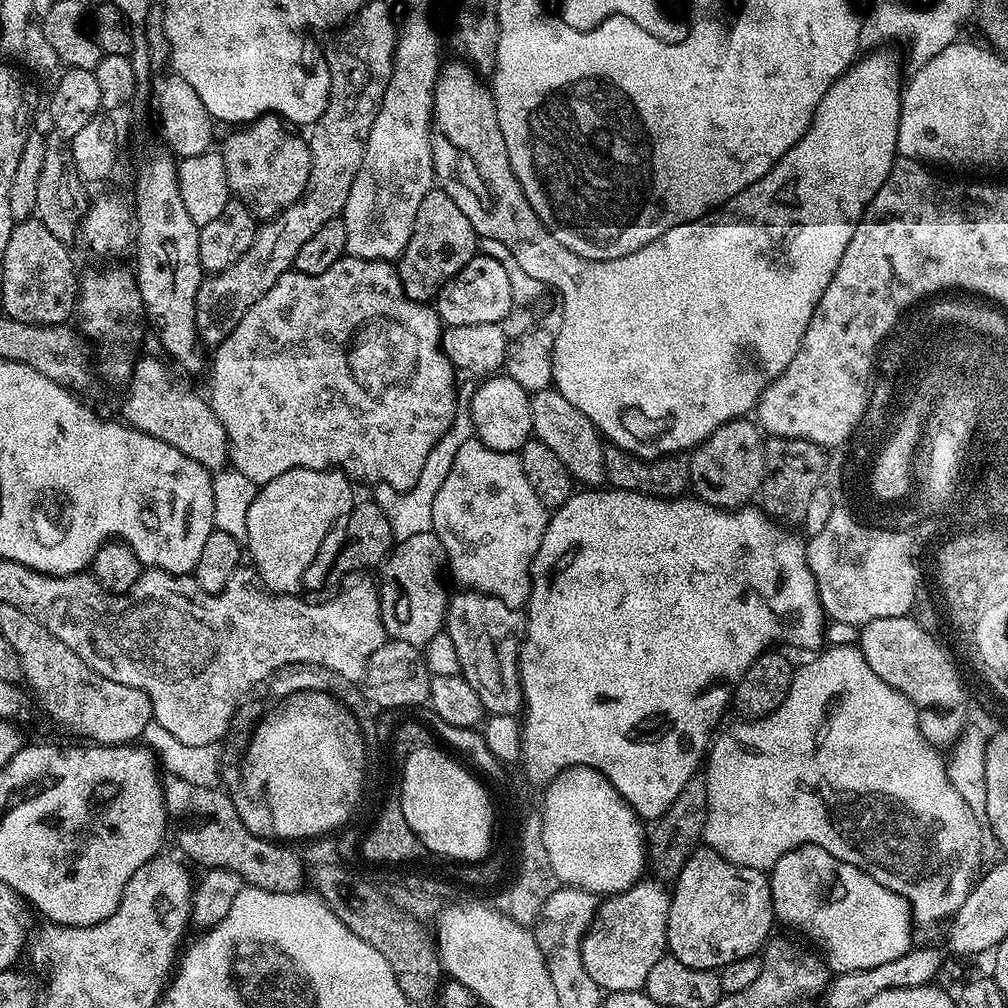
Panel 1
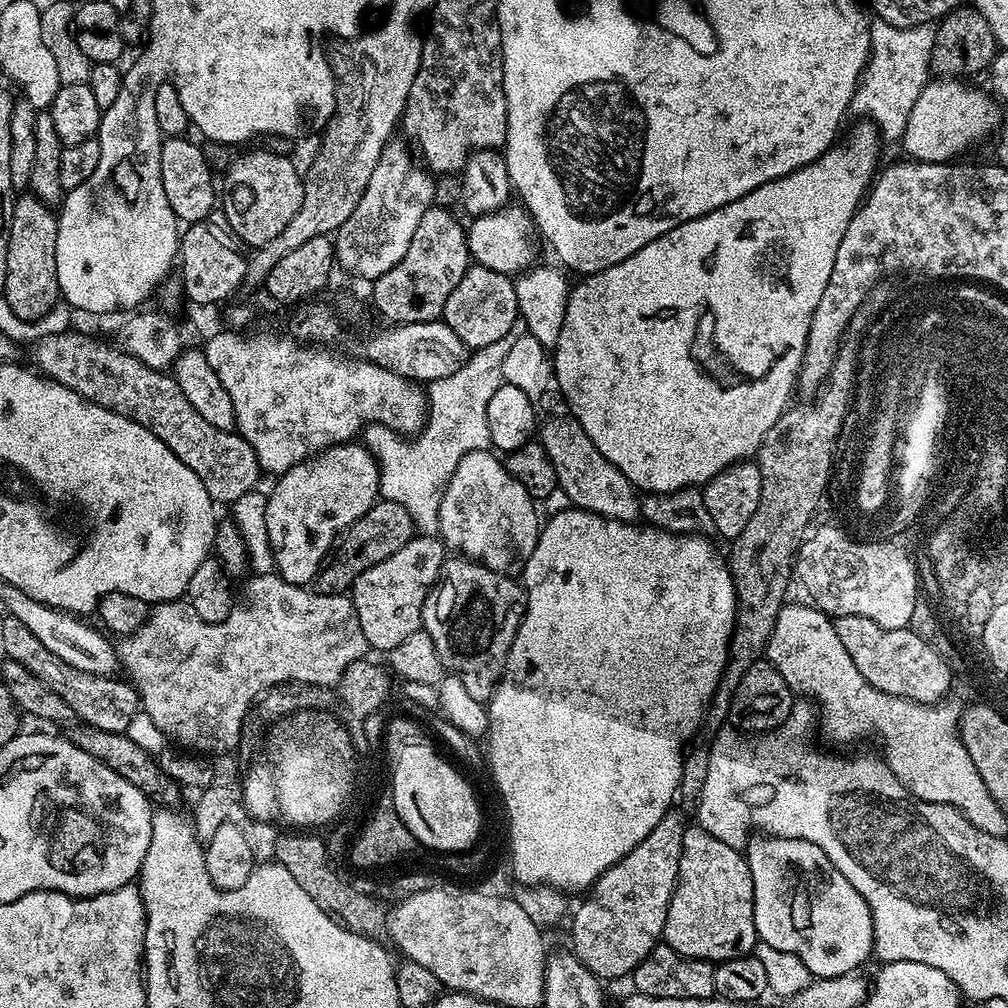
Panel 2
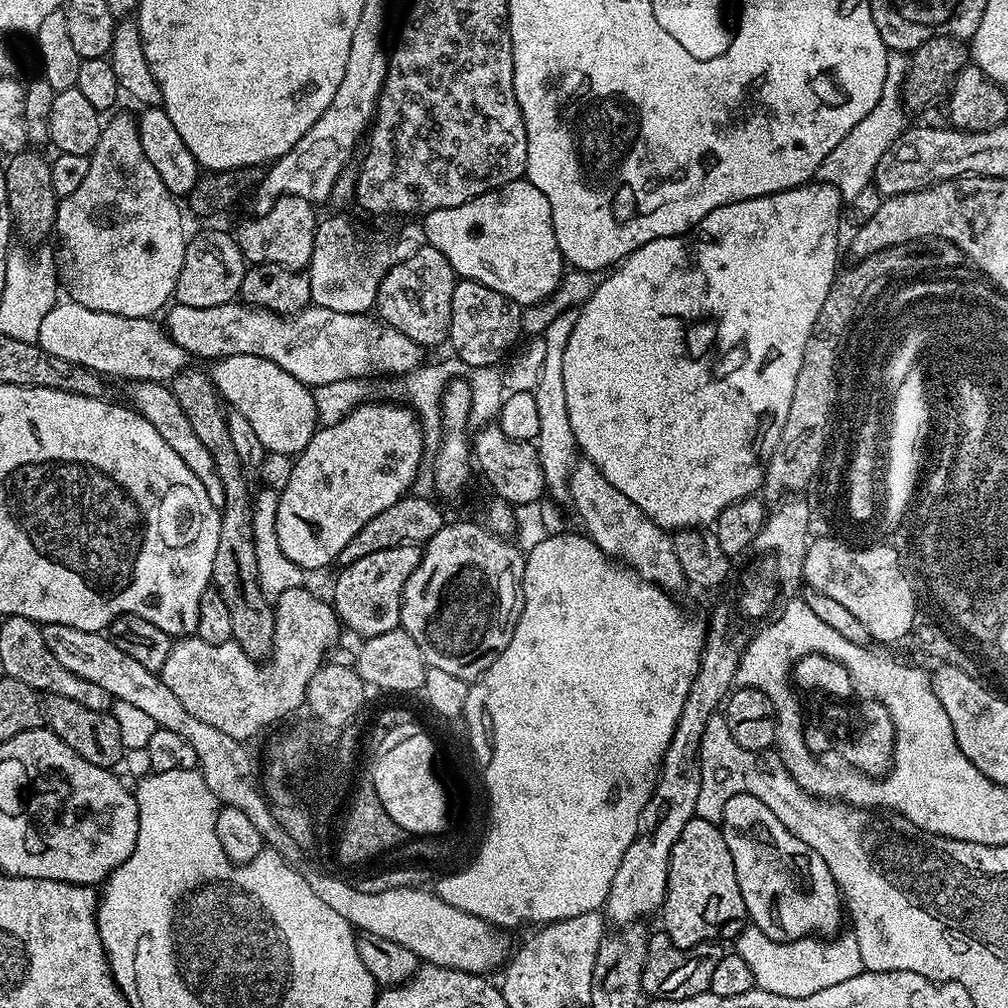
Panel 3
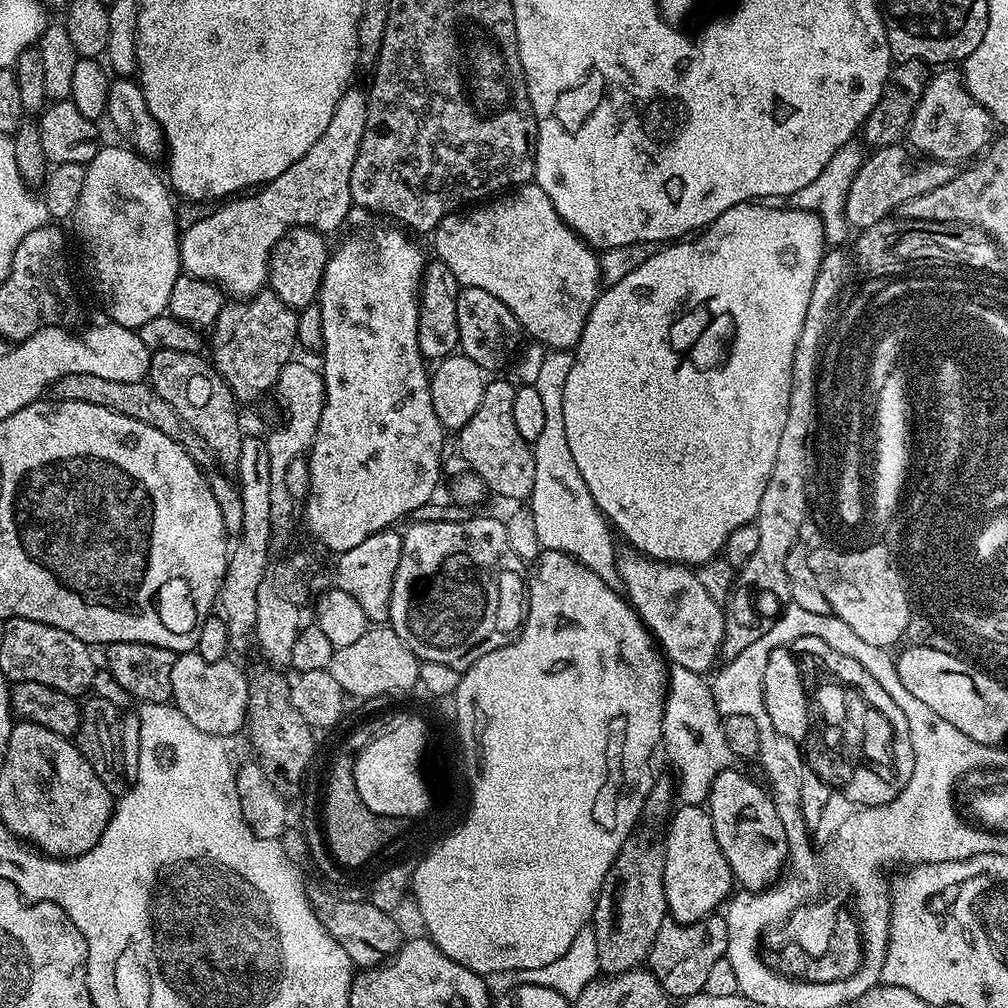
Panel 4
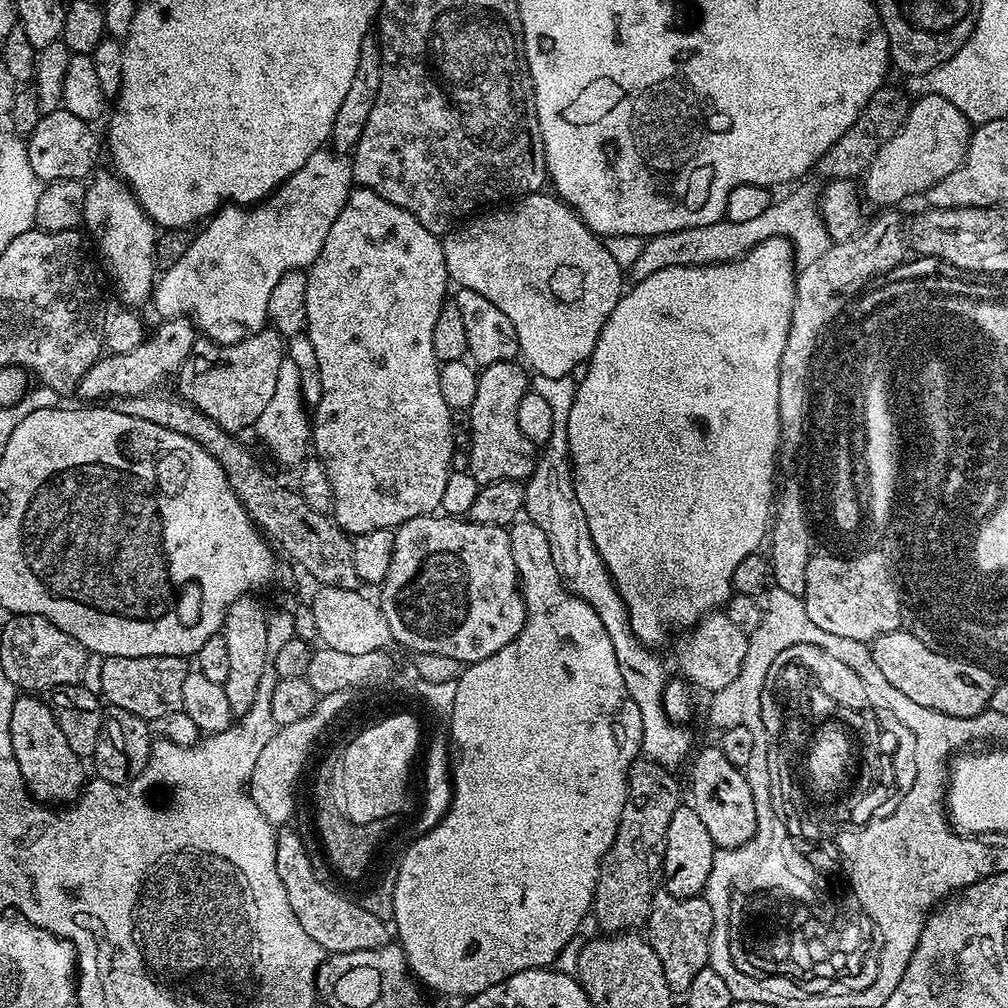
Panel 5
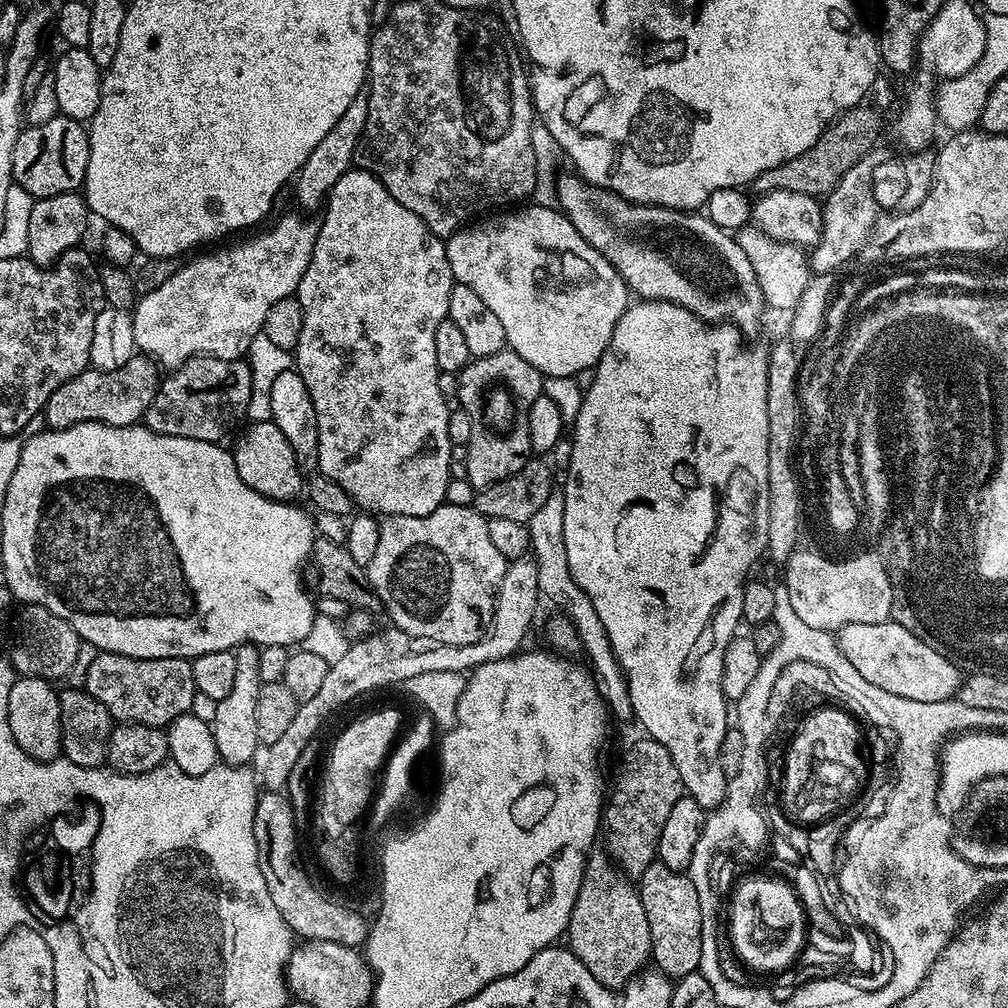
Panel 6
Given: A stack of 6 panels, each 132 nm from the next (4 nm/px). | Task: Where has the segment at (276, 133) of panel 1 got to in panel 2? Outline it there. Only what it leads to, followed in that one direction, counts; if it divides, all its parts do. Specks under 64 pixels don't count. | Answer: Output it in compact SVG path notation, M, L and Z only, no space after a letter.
M244 152L241 156L239 153L226 169L224 178L223 191L224 188L228 191L229 202L240 215L227 217L226 223L233 237L241 245L249 244L249 249L261 248L266 242L278 238L278 234L290 226L294 214L298 214L298 206L302 206L302 172L288 156L279 156L276 152Z

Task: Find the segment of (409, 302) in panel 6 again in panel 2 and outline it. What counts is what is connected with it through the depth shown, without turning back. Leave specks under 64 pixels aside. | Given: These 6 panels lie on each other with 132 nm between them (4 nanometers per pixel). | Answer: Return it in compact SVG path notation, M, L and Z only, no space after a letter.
M360 442L336 444L325 452L318 452L309 456L301 464L295 464L290 470L279 473L272 492L267 493L266 502L266 534L270 534L270 550L275 571L286 582L308 586L320 575L322 565L329 559L334 545L341 539L348 527L366 510L376 505L380 496L380 465L376 463L373 453Z

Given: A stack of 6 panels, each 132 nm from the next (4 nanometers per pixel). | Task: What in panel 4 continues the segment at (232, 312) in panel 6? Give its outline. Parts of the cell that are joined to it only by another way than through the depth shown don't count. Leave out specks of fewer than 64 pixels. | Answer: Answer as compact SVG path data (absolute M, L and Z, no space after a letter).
M349 86L345 90L322 138L318 138L318 142L314 142L314 146L310 146L310 150L306 150L306 154L302 154L302 158L298 158L294 166L290 166L290 170L278 174L278 178L251 194L221 203L206 218L202 218L202 222L194 222L190 230L182 233L180 267L187 275L217 284L232 298L254 296L268 284L268 259L272 257L272 249L290 229L313 228L318 233L329 234L328 232L343 226L348 211L353 211L354 208L350 198L350 170L354 170L354 158L358 158L362 134L366 134L368 93L363 87L356 87Z

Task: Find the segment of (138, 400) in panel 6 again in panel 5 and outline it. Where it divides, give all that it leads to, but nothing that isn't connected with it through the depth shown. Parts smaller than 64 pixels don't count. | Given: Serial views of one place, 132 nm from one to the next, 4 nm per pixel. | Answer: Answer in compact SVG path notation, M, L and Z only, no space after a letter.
M173 316L159 321L156 329L151 329L144 340L134 350L126 354L101 355L90 370L80 380L78 396L84 402L104 402L108 395L112 398L121 396L147 396L163 382L167 376L175 377L186 362L190 350L196 345L198 329L187 316Z

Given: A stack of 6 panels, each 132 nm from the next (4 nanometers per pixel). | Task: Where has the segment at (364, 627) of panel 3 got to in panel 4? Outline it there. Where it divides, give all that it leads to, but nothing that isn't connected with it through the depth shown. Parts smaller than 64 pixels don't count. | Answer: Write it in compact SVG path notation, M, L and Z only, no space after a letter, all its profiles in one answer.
M385 530L378 534L370 534L366 542L354 546L351 550L339 553L336 560L335 587L350 594L373 625L380 626L388 620L390 614L390 598L394 590L394 574L398 574L398 566L402 558L403 535L396 530Z

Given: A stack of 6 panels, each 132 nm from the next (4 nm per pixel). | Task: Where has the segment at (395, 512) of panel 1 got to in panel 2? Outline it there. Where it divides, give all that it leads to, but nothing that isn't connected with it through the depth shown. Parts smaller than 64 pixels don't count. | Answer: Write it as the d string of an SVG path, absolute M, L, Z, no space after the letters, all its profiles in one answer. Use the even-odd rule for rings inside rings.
M511 335L506 338L498 338L498 342L490 342L490 346L482 346L481 348L475 349L475 351L469 355L468 361L458 370L454 370L454 374L446 374L446 378L438 378L437 380L431 381L426 388L426 395L428 398L428 418L424 421L423 428L411 438L405 438L401 433L390 430L390 426L386 426L385 424L369 424L363 429L363 443L366 445L368 451L375 455L376 463L380 465L381 473L384 473L380 478L380 496L390 502L398 502L398 506L403 506L406 512L410 514L410 518L414 522L417 533L425 536L436 536L437 533L439 533L438 510L442 506L442 496L446 490L446 486L450 482L454 470L458 470L458 462L462 462L462 458L466 454L470 454L471 452L483 452L491 445L490 426L486 426L486 406L490 406L490 398L494 395L494 390L498 390L498 386L505 383L503 378L503 362L505 361L506 354L510 351L510 346L514 344L515 340L516 336ZM391 468L393 474L396 476L388 476L388 471L390 471Z

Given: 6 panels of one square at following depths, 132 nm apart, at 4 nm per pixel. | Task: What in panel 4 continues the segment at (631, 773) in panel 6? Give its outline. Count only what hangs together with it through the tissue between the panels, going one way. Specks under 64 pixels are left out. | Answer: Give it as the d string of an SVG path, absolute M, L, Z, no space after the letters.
M633 834L628 837L620 853L614 858L610 870L596 896L590 925L597 939L598 962L604 976L617 976L632 972L647 961L654 938L668 916L668 903L664 893L664 854L659 843L651 844L644 836Z

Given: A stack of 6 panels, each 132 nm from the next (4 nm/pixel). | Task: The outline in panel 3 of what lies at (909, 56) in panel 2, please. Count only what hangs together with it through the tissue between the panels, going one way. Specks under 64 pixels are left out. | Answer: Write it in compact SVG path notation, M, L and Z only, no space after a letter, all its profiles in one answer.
M892 52L889 55L886 79L877 105L866 114L865 118L862 118L862 121L858 122L857 126L854 126L854 129L850 130L850 133L846 134L845 138L842 138L842 142L838 142L838 145L834 146L830 154L822 160L822 165L819 166L817 179L821 183L835 186L843 201L854 200L867 186L869 188L879 159L886 154L890 146L908 127L908 121L906 121L908 112L903 101L903 86L904 79L908 77L909 63L909 57L903 52Z

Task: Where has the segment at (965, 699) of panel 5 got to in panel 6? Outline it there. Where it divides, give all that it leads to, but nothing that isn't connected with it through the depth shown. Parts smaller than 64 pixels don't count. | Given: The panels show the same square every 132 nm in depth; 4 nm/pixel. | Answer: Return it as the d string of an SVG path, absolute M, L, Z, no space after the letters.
M889 618L877 624L851 624L839 629L835 637L842 654L874 686L890 690L898 698L914 698L914 702L942 702L953 699L959 693L962 673L933 647Z

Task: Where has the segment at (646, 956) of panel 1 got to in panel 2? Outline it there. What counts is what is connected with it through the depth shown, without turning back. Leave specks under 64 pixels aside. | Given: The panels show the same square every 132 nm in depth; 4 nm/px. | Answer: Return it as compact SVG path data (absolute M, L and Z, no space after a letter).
M668 811L662 822L658 822L658 826L654 826L654 830L650 830L650 834L646 834L646 838L642 838L642 842L638 842L630 854L626 854L598 877L583 897L585 900L581 902L580 909L572 920L571 951L598 978L607 981L615 976L627 977L639 966L642 958L646 958L646 954L650 954L650 950L661 943L666 914L676 889L678 858L682 858L682 834L686 827L683 814L676 811Z

